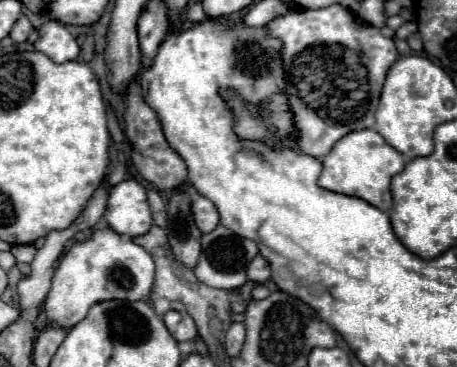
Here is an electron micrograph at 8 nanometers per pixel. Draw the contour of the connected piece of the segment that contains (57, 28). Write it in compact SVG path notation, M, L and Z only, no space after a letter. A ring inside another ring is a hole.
M48 20L38 30L38 40L34 42L34 50L50 56L54 62L76 60L80 48L74 36L56 20Z

